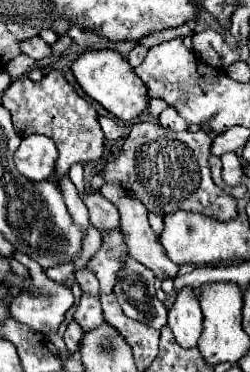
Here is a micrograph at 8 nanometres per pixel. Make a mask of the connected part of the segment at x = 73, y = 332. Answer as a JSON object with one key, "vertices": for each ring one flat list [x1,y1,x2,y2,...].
{"vertices":[[71,322,71,324,67,326,65,334,63,334,63,340,65,340,65,344,67,344,67,350,69,350,71,354,75,354,75,352,79,350,79,342,81,342,81,338,83,338,83,332,81,332,81,328,79,328,75,322]]}

